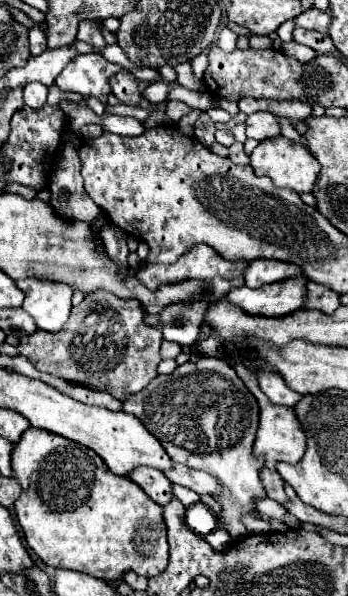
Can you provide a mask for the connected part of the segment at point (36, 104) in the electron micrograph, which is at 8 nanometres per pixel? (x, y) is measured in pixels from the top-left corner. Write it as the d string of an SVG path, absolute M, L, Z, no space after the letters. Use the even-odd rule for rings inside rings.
M29 83L23 93L25 93L25 105L33 109L41 109L47 101L47 87L43 83Z

